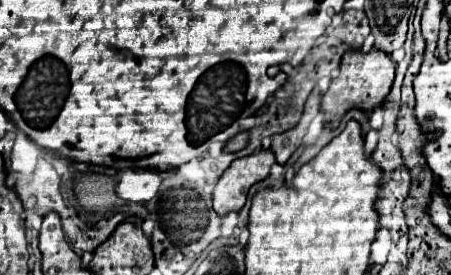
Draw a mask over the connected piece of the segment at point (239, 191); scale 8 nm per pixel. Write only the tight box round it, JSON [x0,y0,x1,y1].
[213,148,273,216]

